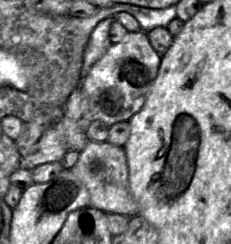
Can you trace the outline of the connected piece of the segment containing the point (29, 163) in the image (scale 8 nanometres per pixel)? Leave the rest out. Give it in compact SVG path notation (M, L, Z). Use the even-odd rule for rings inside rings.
M52 126L42 134L30 153L22 157L21 167L33 170L41 164L61 161L66 153L64 136Z

